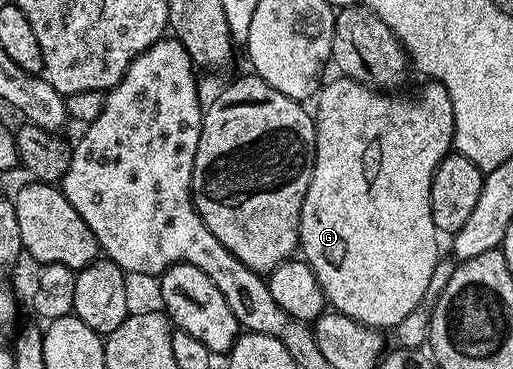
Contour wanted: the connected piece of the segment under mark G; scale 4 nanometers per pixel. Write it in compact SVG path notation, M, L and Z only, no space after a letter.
M335 78L323 85L319 89L318 95L315 97L314 105L314 119L316 122L316 165L312 171L312 177L310 178L310 186L306 190L306 198L302 202L302 214L300 215L300 243L298 245L299 251L302 253L302 259L312 268L312 272L318 278L320 283L320 289L324 292L325 301L335 311L346 314L350 318L354 318L358 322L362 322L366 326L371 328L379 328L381 330L394 330L398 326L398 322L402 322L402 318L406 318L406 314L410 314L410 310L421 307L425 303L428 295L428 287L430 286L430 278L434 274L434 266L442 259L442 252L440 252L440 244L438 239L438 233L434 226L434 218L432 217L432 211L430 210L430 186L432 185L432 175L436 173L436 168L440 164L441 160L445 156L449 155L450 149L454 144L454 137L456 131L454 130L454 106L450 102L450 94L446 90L446 86L437 84L435 82L428 82L428 85L417 94L416 97L412 96L396 96L400 94L385 94L383 91L370 88L367 84L360 84L356 80L349 80L347 78Z

